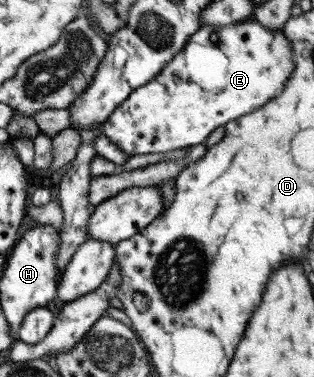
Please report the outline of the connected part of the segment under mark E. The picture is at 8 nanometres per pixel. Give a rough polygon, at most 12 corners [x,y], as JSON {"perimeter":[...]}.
{"perimeter":[[203,26],[100,132],[130,156],[205,143],[277,97],[290,40]]}

